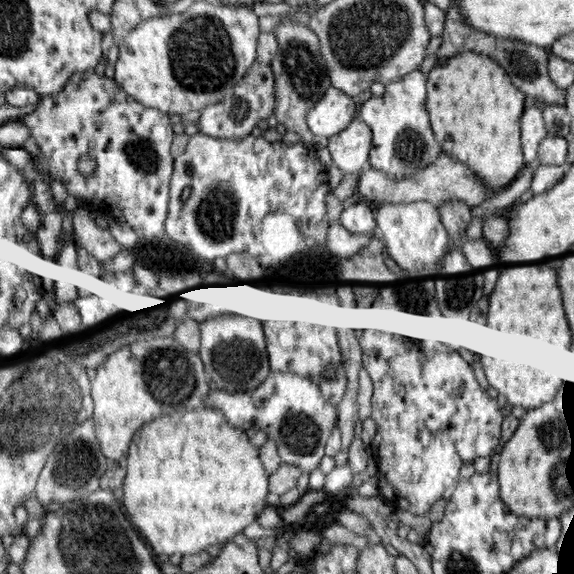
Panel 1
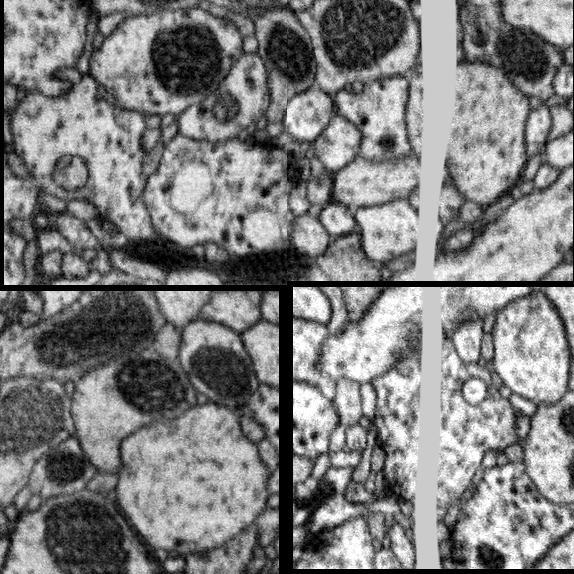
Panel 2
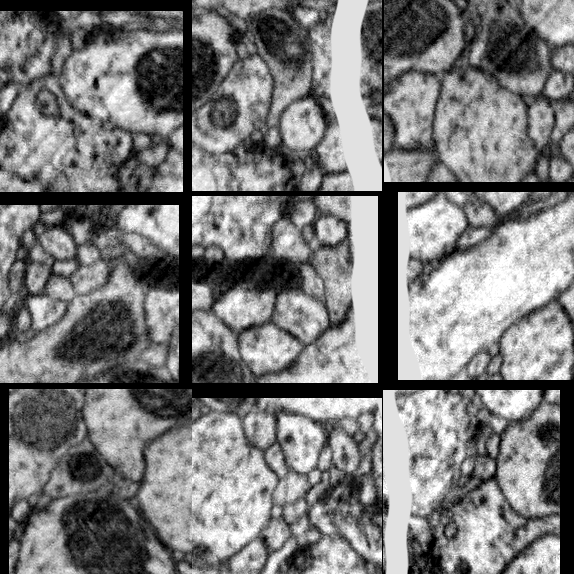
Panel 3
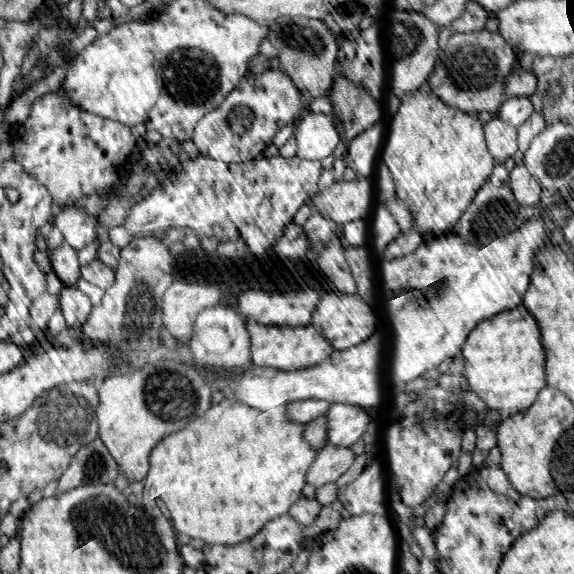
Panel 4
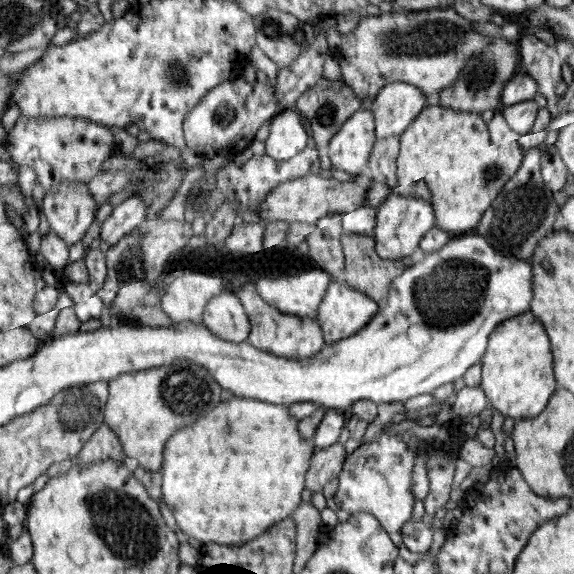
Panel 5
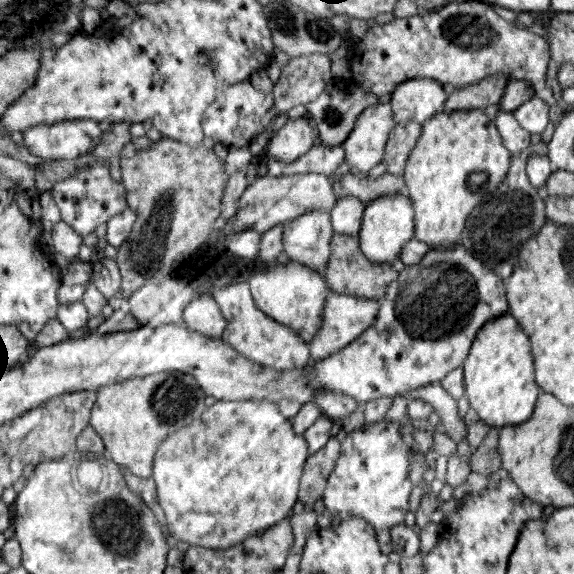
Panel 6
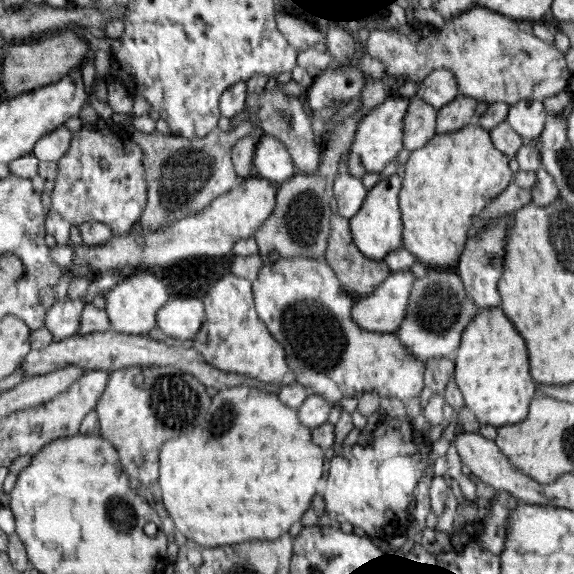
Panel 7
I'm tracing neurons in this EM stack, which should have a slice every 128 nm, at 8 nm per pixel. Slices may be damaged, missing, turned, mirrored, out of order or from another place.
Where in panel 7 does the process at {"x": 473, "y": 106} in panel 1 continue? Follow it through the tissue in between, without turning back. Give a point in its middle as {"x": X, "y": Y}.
{"x": 445, "y": 186}

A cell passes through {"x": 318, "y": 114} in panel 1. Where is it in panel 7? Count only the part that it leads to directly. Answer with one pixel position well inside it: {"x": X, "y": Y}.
{"x": 272, "y": 161}

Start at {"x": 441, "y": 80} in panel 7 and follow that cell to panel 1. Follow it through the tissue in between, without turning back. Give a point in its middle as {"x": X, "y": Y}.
{"x": 404, "y": 144}

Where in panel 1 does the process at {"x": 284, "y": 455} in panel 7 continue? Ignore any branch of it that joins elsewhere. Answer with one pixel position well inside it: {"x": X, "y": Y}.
{"x": 195, "y": 481}

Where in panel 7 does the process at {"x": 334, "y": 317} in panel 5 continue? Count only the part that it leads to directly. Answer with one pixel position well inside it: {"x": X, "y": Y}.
{"x": 384, "y": 313}

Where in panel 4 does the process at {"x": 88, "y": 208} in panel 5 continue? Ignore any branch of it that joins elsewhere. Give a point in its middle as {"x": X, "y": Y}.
{"x": 79, "y": 230}

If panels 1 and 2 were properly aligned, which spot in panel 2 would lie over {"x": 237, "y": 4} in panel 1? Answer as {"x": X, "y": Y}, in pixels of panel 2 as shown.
{"x": 226, "y": 3}

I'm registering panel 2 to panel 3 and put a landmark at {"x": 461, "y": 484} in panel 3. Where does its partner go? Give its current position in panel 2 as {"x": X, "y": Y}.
{"x": 486, "y": 471}

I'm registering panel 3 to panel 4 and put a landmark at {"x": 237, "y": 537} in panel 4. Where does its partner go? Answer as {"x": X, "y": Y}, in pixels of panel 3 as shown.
{"x": 217, "y": 558}

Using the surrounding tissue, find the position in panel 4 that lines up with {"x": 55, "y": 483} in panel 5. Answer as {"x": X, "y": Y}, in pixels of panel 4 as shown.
{"x": 44, "y": 494}

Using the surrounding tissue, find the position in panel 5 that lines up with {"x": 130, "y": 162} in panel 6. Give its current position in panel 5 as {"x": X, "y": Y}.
{"x": 118, "y": 166}

